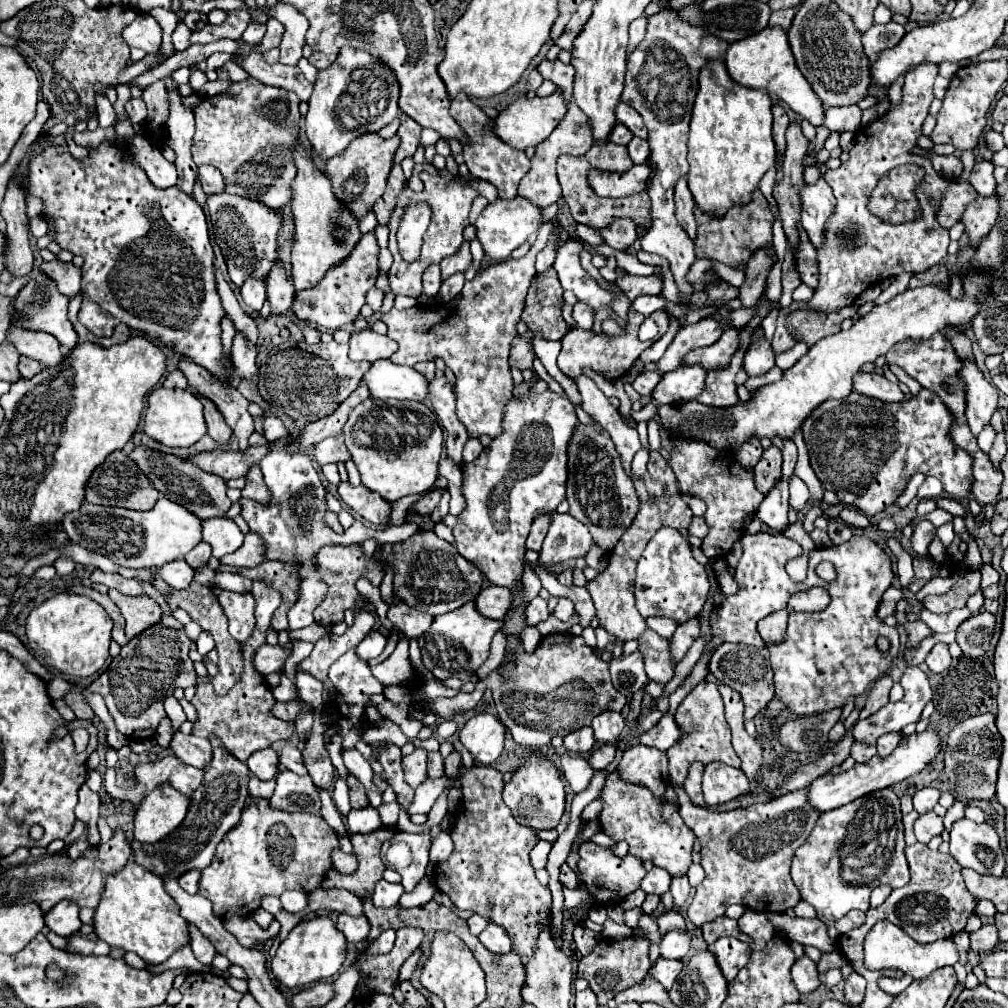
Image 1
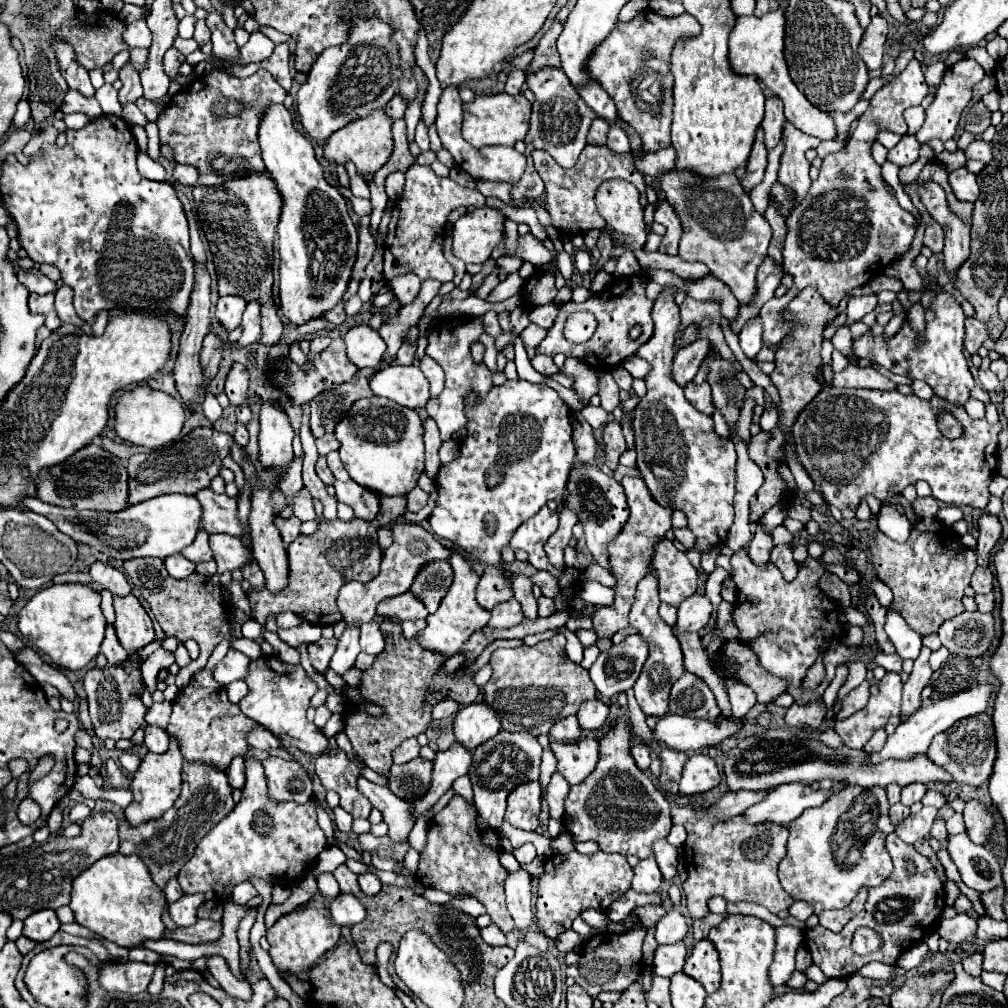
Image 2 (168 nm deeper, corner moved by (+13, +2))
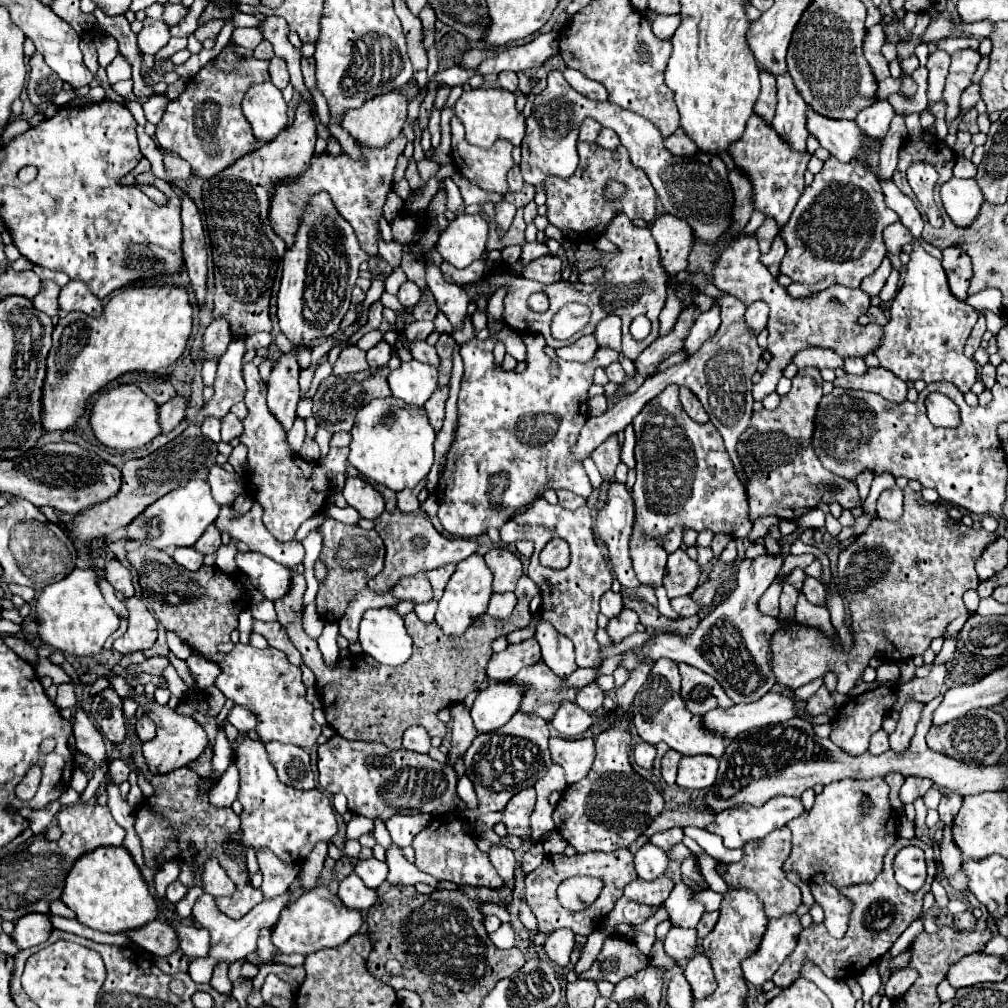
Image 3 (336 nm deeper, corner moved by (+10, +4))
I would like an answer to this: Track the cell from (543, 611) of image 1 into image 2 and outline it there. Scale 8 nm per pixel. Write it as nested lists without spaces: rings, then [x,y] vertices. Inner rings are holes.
[[[516,598],[500,602],[494,610],[492,610],[492,618],[490,618],[490,626],[494,628],[512,628],[516,624],[520,624],[524,620],[520,602]]]

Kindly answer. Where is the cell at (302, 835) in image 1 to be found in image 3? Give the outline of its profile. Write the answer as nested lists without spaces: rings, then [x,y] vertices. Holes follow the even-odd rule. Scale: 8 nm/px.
[[[245,738],[235,746],[235,764],[239,766],[241,774],[241,788],[239,788],[239,802],[243,804],[241,818],[241,838],[239,842],[225,842],[223,850],[233,858],[239,860],[247,856],[247,850],[271,850],[279,860],[287,864],[303,864],[309,852],[315,848],[317,842],[329,842],[337,834],[337,822],[331,808],[331,800],[321,790],[295,790],[291,786],[283,786],[279,782],[275,768],[267,760],[265,744]]]

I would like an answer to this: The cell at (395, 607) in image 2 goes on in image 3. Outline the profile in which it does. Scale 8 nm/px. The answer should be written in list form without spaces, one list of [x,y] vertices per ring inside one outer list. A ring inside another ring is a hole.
[[[417,574],[415,578],[403,578],[403,582],[397,582],[391,590],[391,594],[397,600],[411,600],[415,604],[429,602],[433,598],[431,584],[427,584],[425,574]]]

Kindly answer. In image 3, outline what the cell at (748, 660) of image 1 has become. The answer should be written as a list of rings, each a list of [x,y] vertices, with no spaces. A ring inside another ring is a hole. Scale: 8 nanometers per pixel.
[[[909,486],[905,492],[905,512],[899,522],[887,522],[875,518],[869,528],[839,554],[839,574],[837,586],[839,594],[847,598],[847,606],[853,618],[853,638],[855,648],[851,654],[843,650],[835,652],[831,640],[817,628],[807,628],[801,624],[793,624],[789,628],[781,628],[771,636],[771,670],[775,674],[775,684],[795,690],[803,684],[809,684],[815,678],[823,678],[825,672],[835,672],[839,678],[839,692],[847,694],[863,670],[869,666],[869,660],[877,654],[883,660],[899,662],[913,658],[915,654],[923,654],[933,638],[943,636],[945,628],[957,618],[969,614],[963,604],[963,592],[979,586],[979,578],[975,572],[975,560],[979,558],[983,546],[991,544],[997,534],[987,530],[967,528],[963,522],[955,522],[947,514],[947,506],[943,502],[927,502],[919,492],[913,492]]]

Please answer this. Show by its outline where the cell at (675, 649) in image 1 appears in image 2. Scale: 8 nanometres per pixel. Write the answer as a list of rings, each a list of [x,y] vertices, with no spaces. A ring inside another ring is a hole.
[[[694,594],[678,606],[678,632],[698,632],[700,628],[708,626],[712,616],[712,604],[704,594]]]

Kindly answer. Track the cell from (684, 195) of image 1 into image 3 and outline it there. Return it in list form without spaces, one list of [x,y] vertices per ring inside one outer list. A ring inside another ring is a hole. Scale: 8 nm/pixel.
[[[663,214],[653,220],[651,234],[659,246],[663,268],[671,276],[681,272],[687,266],[687,258],[693,246],[691,228],[687,226],[687,222],[671,214]]]

